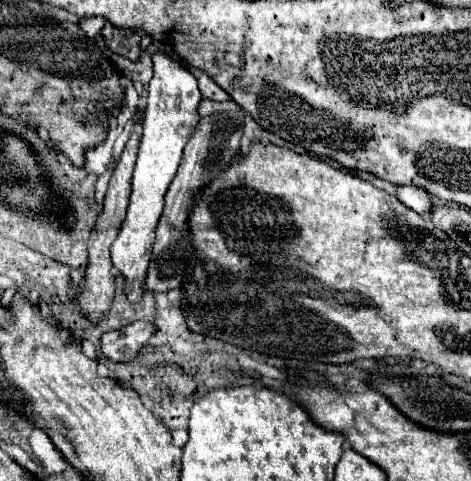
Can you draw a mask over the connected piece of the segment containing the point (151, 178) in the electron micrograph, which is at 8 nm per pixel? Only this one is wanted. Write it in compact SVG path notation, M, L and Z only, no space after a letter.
M157 52L153 54L155 74L149 82L149 96L147 106L143 112L143 138L141 148L133 172L133 192L127 208L127 218L119 230L117 240L111 246L111 260L113 266L121 270L125 276L125 292L131 302L137 302L143 292L143 278L151 260L151 246L153 246L153 230L157 228L161 210L163 210L163 196L177 172L181 162L181 154L185 142L193 136L193 130L199 122L197 104L201 102L201 92L197 88L197 80L189 70L183 70L179 58L175 54Z

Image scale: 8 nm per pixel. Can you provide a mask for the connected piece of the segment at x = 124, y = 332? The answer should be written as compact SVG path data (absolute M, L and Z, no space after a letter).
M133 322L119 330L105 332L101 336L101 352L111 362L131 362L137 358L143 344L153 336L151 322Z

